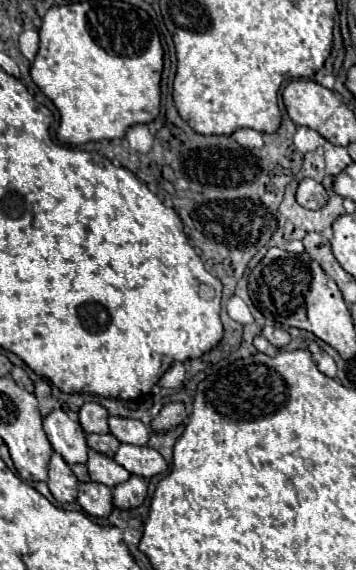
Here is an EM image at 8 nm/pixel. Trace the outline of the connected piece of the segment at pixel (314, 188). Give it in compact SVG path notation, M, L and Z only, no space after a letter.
M302 178L296 190L296 200L310 210L318 210L320 206L324 206L328 202L328 192L324 190L324 186L312 178Z

